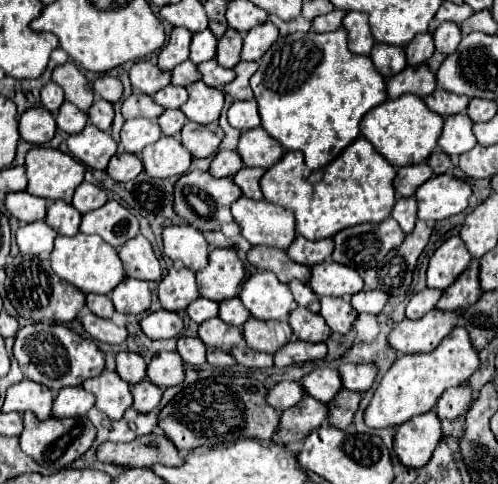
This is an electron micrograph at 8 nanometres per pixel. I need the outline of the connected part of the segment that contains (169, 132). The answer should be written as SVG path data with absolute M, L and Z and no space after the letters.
M164 110L164 114L158 118L158 124L164 136L178 136L184 122L186 122L186 116L182 110Z

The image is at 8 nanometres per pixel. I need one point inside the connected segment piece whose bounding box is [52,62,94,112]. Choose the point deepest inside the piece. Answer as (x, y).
(77, 89)

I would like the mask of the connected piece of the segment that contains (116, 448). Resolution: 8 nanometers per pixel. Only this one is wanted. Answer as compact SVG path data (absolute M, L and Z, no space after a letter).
M152 432L126 444L114 444L114 442L100 444L96 456L100 462L108 464L140 462L140 464L120 464L120 466L138 466L138 468L150 468L152 464L178 466L184 462L184 456L162 432Z

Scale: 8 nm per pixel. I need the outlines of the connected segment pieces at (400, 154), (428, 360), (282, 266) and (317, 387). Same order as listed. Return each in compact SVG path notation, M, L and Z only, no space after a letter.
M400 96L396 100L386 100L380 106L372 108L362 124L362 136L372 142L372 146L396 168L410 166L410 164L420 164L426 162L436 148L436 142L442 134L442 124L444 118L440 114L434 114L432 110L426 108L424 100L418 96Z
M454 326L452 332L442 340L438 348L426 354L406 354L400 356L390 370L382 376L378 388L374 390L374 396L364 410L364 424L368 428L388 428L388 426L400 426L412 416L420 416L428 412L438 396L452 386L464 384L480 366L478 352L474 350L470 336L464 326Z
M254 246L248 252L248 262L258 270L274 272L278 276L278 280L282 280L282 282L290 282L292 278L298 278L300 282L308 284L308 280L310 280L310 268L290 260L286 250Z
M314 368L300 380L300 386L308 396L316 398L318 402L330 402L330 398L336 396L336 392L340 392L342 380L336 370Z

